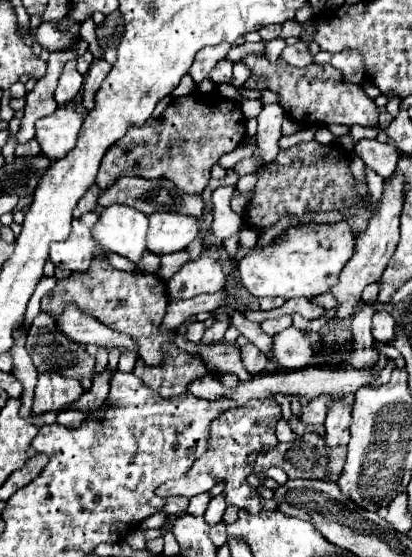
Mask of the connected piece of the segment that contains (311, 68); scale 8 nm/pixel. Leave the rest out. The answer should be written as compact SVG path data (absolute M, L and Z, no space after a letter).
M265 51L261 53L249 53L241 59L251 69L251 77L243 83L245 89L271 89L283 99L283 109L289 119L299 123L301 127L311 125L329 125L329 123L341 123L341 125L363 125L363 127L377 127L377 107L373 99L365 95L365 91L359 85L345 83L341 78L341 72L330 63L307 65L307 67L291 67L283 59L277 59L277 63L269 63Z

